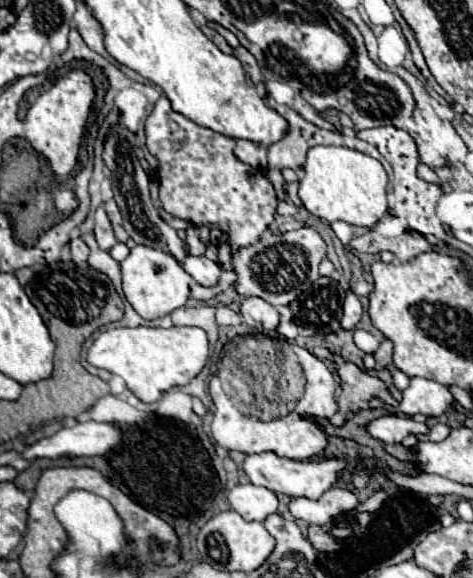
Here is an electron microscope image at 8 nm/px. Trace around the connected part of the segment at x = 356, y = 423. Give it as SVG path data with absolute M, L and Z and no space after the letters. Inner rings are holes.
M360 409L360 411L356 411L350 419L346 419L346 423L344 423L342 427L334 427L328 419L322 419L322 417L312 417L312 421L318 423L320 429L324 429L326 435L336 435L336 437L344 437L344 439L354 439L358 445L370 447L370 449L374 451L374 455L376 455L380 461L386 463L388 469L400 471L400 473L404 473L404 475L418 475L420 471L418 471L416 465L404 463L404 461L392 457L390 453L384 451L384 447L382 447L382 443L380 443L378 439L372 439L372 437L368 435L368 431L364 431L366 423L370 423L372 419L378 419L378 417L384 415L384 413L388 413L388 411L386 411L386 409Z

